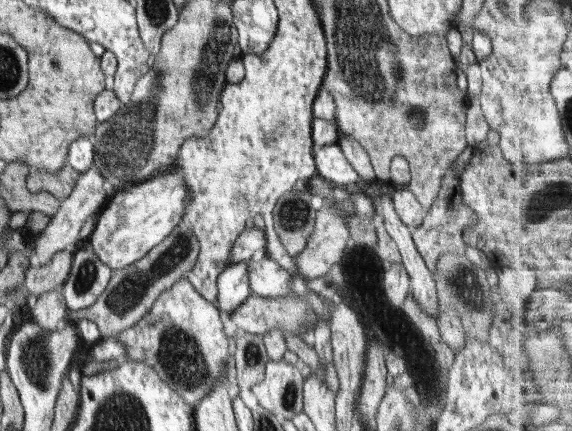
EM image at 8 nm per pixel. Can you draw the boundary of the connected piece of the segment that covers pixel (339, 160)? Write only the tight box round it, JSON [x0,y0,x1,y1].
[314,143,360,186]

